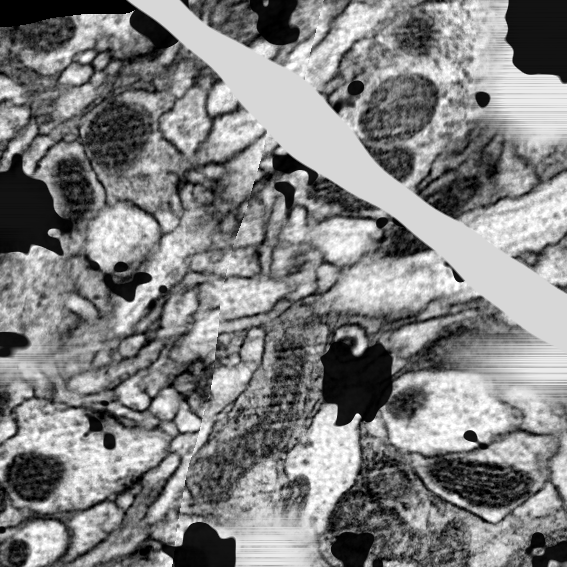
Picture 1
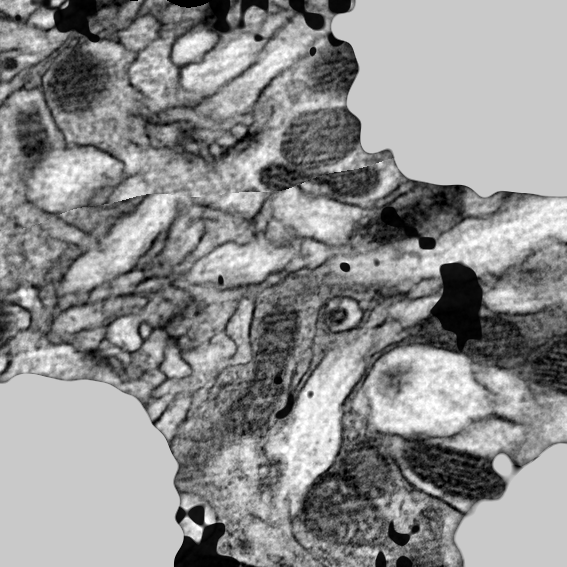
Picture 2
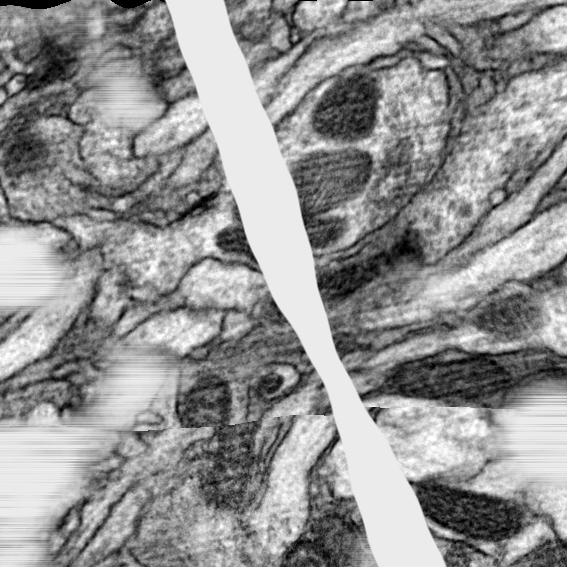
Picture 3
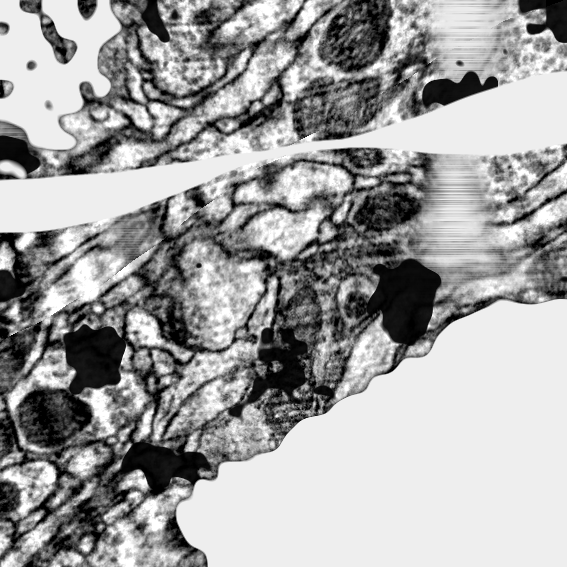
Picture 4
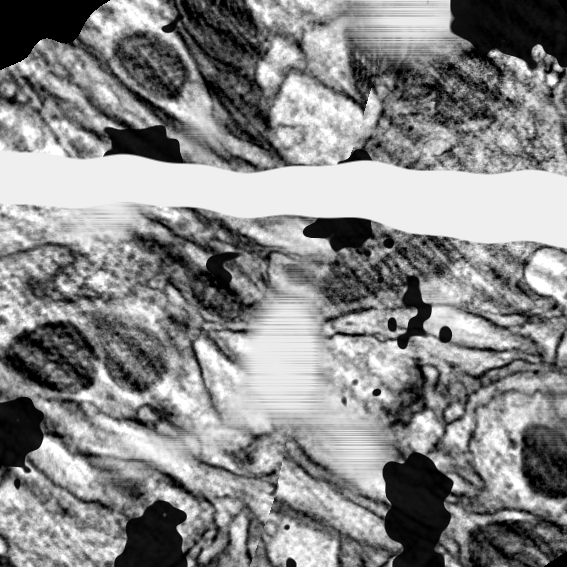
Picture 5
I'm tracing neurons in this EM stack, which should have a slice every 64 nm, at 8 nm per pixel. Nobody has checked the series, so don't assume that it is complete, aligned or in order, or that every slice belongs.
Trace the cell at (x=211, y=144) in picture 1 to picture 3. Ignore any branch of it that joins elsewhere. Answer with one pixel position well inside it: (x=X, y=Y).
(x=188, y=118)

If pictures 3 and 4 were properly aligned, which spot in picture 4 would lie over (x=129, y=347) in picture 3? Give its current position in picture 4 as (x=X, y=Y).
(x=229, y=255)

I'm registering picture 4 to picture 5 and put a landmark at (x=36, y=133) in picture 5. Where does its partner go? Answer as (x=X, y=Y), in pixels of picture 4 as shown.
(x=555, y=65)

